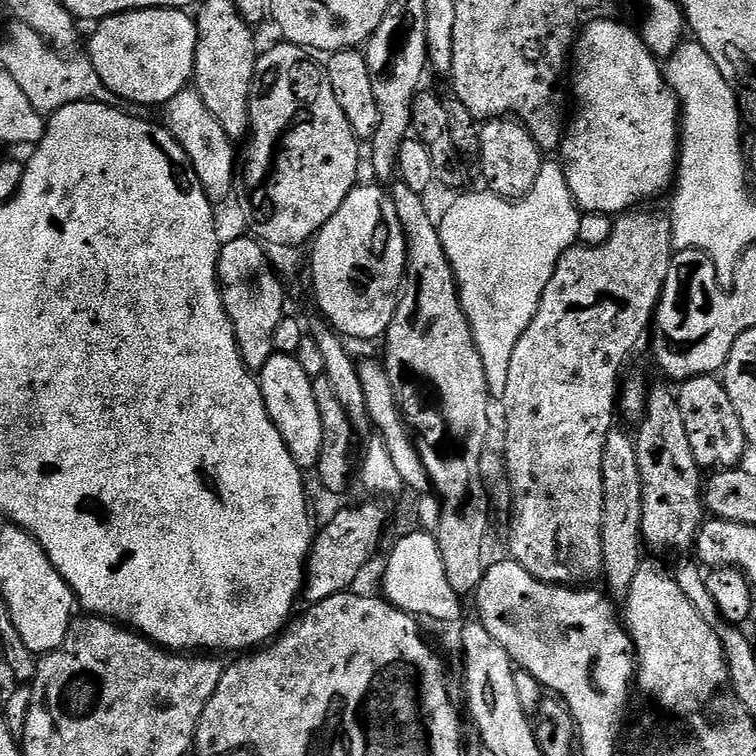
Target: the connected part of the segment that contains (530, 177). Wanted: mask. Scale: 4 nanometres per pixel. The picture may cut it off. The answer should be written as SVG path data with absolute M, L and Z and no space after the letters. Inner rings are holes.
M501 118L487 121L480 128L480 172L484 175L487 191L504 200L518 201L530 190L534 190L534 182L538 182L542 153L534 142L530 130L515 118Z

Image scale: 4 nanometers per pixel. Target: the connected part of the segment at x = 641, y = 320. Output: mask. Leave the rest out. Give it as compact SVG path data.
M629 210L617 217L614 220L614 227L610 238L606 238L606 242L602 242L602 246L594 246L586 248L583 246L573 246L567 252L562 254L562 258L558 262L558 266L554 270L554 274L550 278L550 282L546 282L546 290L540 299L538 310L532 313L532 321L530 326L526 326L526 330L522 334L522 338L518 338L518 346L514 346L514 354L510 358L510 374L506 377L506 394L502 397L504 404L504 420L508 425L504 428L504 468L508 471L508 488L512 491L512 520L513 524L508 528L508 548L511 559L517 560L526 571L535 580L541 580L547 584L559 584L561 586L588 586L591 580L599 581L601 579L604 563L602 562L602 446L606 446L606 438L614 431L612 424L612 415L617 415L618 412L618 389L621 387L622 379L620 380L620 367L624 364L624 359L631 354L636 348L636 343L640 339L645 339L646 333L649 331L652 323L652 317L656 315L656 305L660 303L660 295L664 289L666 282L666 274L672 265L674 249L672 246L672 221L667 215L664 216L660 212L640 212L644 210Z

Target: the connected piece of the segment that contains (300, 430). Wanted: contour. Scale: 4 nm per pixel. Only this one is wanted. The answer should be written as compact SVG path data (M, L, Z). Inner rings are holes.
M273 354L266 362L266 366L262 366L258 379L262 398L266 402L266 410L278 434L282 434L282 442L286 442L290 458L294 458L294 462L302 470L315 470L318 466L318 454L322 454L322 414L318 414L318 402L314 398L313 377L308 376L306 370L302 370L302 366L298 366L295 356Z

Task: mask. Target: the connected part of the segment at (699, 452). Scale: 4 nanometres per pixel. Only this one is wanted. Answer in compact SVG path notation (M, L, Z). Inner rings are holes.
M715 375L693 376L679 385L678 399L696 465L702 470L735 469L750 445L742 430L738 410L734 410L734 402L730 402L730 394L726 394L723 383Z

